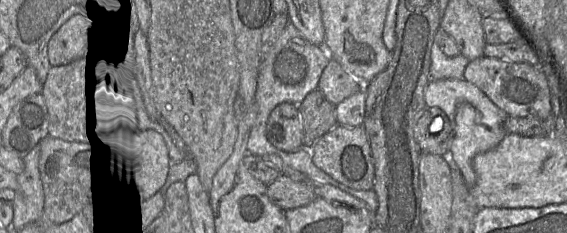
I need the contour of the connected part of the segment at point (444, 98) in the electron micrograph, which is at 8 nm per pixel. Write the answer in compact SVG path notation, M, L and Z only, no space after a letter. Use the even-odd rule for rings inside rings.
M441 79L430 81L424 91L426 107L440 108L450 120L453 137L450 151L460 169L468 188L476 183L473 168L474 157L482 152L495 148L507 134L504 127L508 115L496 106L490 98L474 84L465 79Z

